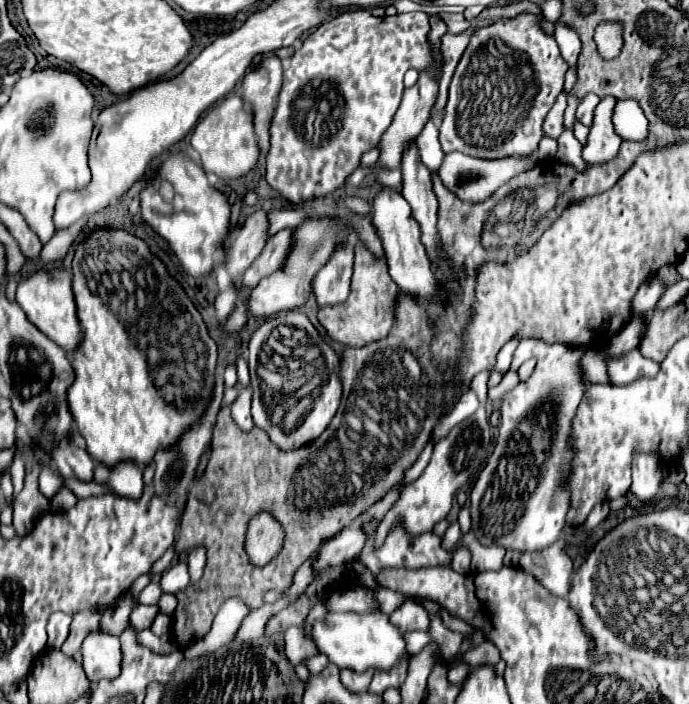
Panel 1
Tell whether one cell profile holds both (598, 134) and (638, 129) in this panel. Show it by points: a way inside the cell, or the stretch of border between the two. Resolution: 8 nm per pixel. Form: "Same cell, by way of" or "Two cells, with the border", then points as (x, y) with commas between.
Two cells, with the border (616, 100), (615, 108), (612, 114), (612, 122), (614, 125), (614, 130), (622, 137), (622, 140)

